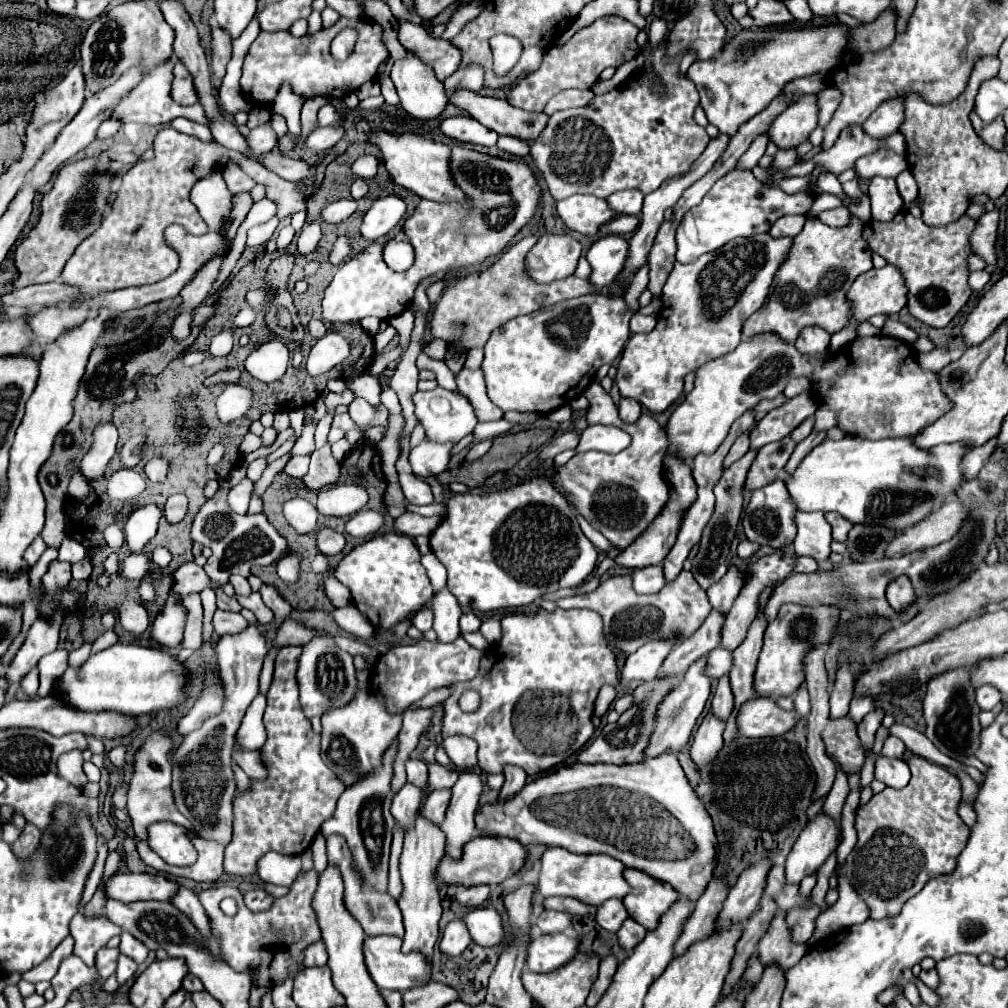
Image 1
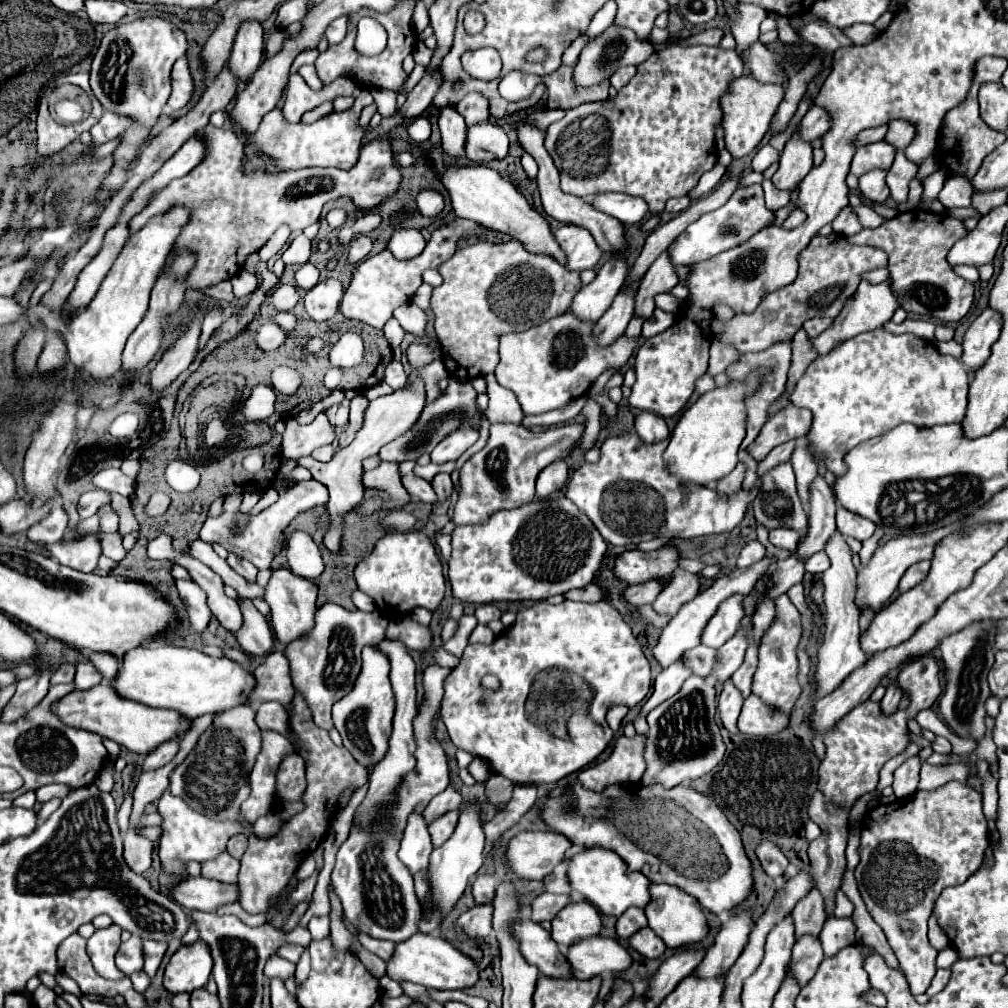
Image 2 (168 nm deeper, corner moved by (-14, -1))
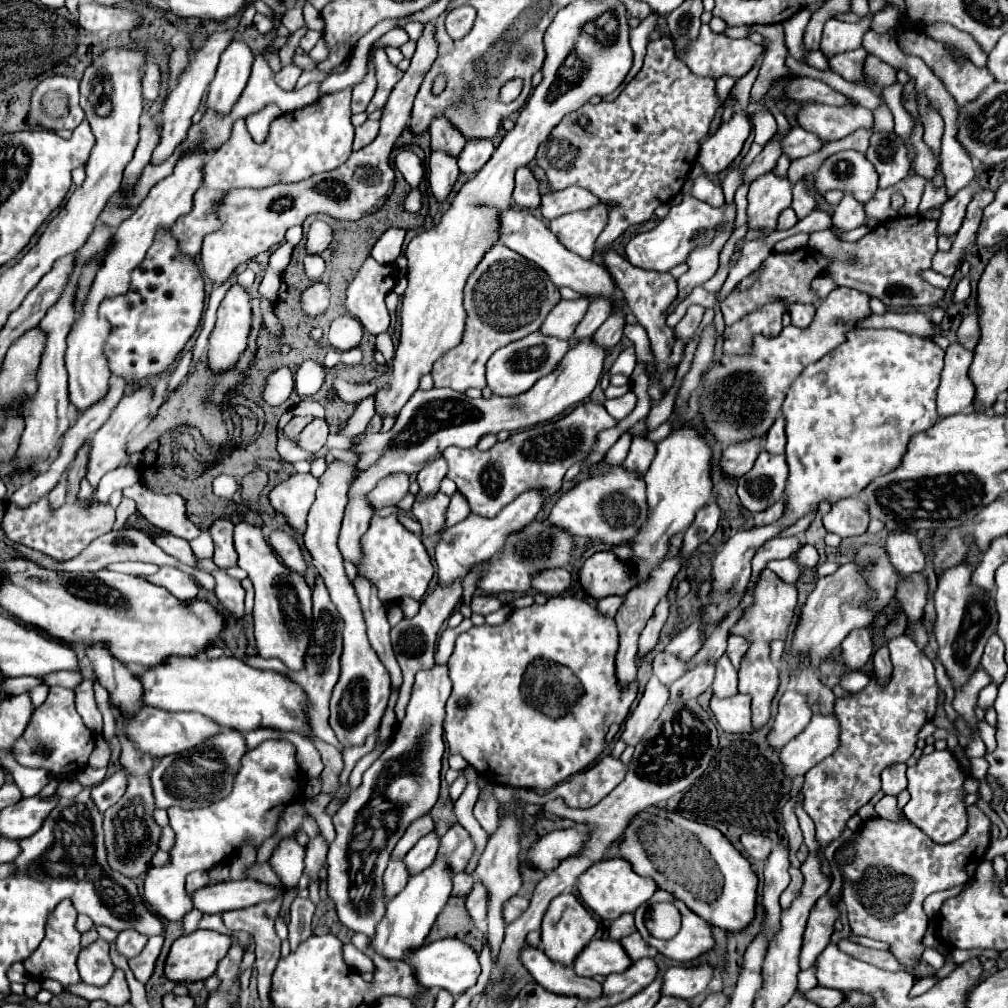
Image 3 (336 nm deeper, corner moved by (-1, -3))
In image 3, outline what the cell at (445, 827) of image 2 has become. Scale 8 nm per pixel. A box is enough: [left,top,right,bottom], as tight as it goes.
[405,831,441,875]

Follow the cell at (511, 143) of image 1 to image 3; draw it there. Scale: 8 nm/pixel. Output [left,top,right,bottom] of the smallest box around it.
[513,167,541,209]

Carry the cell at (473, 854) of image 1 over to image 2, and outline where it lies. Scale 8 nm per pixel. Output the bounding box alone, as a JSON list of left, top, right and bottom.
[508,831,570,879]

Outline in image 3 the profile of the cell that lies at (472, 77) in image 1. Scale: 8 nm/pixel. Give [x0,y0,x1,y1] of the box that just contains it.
[429,117,465,155]

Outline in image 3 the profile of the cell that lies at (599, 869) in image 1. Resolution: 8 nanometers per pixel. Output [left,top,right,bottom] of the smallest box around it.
[577,857,657,921]

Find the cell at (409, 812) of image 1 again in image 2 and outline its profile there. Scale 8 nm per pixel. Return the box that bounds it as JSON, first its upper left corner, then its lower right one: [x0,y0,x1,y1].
[398,815,432,875]

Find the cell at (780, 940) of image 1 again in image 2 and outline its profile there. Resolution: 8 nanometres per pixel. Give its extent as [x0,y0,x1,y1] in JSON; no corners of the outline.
[792,887,828,937]

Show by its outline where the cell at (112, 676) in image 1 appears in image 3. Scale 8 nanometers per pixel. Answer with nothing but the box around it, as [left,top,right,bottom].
[137,657,311,737]

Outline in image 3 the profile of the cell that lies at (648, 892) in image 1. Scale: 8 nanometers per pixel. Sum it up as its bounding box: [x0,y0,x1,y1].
[635,889,713,963]

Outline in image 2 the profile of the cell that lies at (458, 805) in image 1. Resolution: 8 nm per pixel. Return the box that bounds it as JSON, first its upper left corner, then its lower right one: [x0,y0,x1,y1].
[418,803,484,933]

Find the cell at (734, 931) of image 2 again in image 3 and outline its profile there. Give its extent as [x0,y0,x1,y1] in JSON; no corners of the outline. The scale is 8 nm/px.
[663,963,713,999]

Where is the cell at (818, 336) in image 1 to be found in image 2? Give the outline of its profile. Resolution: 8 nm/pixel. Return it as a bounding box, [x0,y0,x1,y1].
[804,317,832,337]

